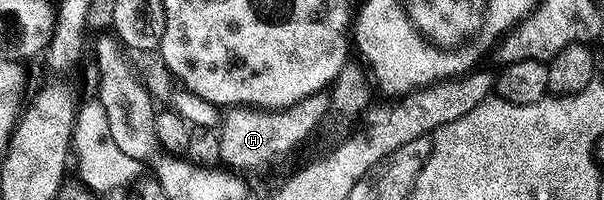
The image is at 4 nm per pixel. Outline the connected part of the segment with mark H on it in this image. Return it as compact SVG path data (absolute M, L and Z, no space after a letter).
M321 92L281 112L231 108L220 125L220 161L234 171L258 169L276 163L304 142L322 119L327 118L328 112L329 96Z

